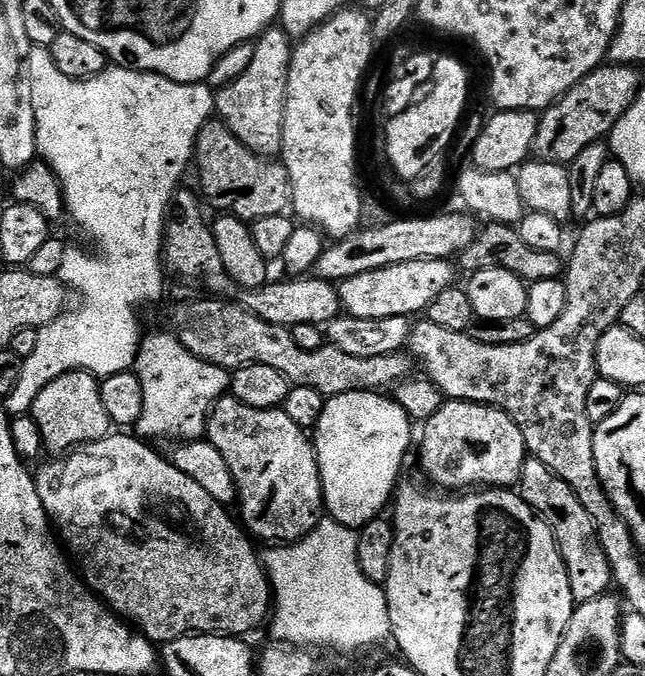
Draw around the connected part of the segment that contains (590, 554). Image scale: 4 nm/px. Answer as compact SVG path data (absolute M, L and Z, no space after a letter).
M535 458L525 459L518 491L521 498L536 511L536 515L551 527L570 578L573 601L585 604L605 595L613 587L612 567L606 558L606 550L602 550L602 542L598 542L594 518L590 518L586 506L578 502L578 494L574 494L574 490L570 490L570 486L566 486L566 482L546 466L546 462Z

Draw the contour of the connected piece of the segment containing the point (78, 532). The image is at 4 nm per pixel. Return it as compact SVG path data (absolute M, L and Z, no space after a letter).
M110 434L79 450L73 450L59 458L49 459L49 464L41 463L39 465L41 468L35 469L34 479L38 498L42 498L42 506L46 510L49 520L52 521L53 529L58 533L63 547L70 553L84 583L117 616L123 618L129 625L135 626L149 640L160 646L170 643L171 640L193 634L223 634L244 638L249 635L247 632L252 632L255 628L262 627L263 624L265 627L274 608L274 597L272 585L268 583L268 574L264 570L261 553L259 551L256 553L255 546L257 547L257 545L250 539L249 533L242 527L241 521L235 515L232 517L228 513L231 511L225 505L214 502L214 498L210 498L210 494L206 494L206 490L202 490L202 486L198 486L198 482L194 482L194 478L182 474L182 470L175 468L171 459L164 457L163 460L151 446L153 446L151 443L132 434Z

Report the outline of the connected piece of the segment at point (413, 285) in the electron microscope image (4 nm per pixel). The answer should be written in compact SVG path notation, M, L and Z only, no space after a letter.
M451 259L398 262L398 266L382 266L382 270L370 270L366 274L358 274L339 281L343 311L359 320L395 316L415 317L423 313L430 306L430 302L434 302L434 298L442 294L442 290L451 288L457 283L457 269L454 264L452 269L452 264Z

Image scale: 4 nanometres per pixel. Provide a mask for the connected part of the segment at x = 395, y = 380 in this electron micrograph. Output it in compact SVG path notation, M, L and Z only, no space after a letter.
M228 298L207 299L178 305L172 312L170 328L190 354L214 366L227 370L247 364L270 366L287 378L289 385L310 386L310 390L318 390L318 394L326 398L351 392L388 390L413 375L414 361L407 351L378 354L378 358L356 358L354 354L346 354L346 350L331 346L302 350L289 329L264 322L239 302Z

